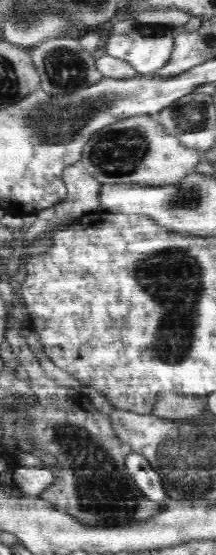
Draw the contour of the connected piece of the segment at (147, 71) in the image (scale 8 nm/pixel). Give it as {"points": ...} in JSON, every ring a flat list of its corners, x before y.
{"points":[[135,25,131,33,111,35,101,52,129,63,138,75,152,75,171,59,175,47,172,32,167,26]]}

